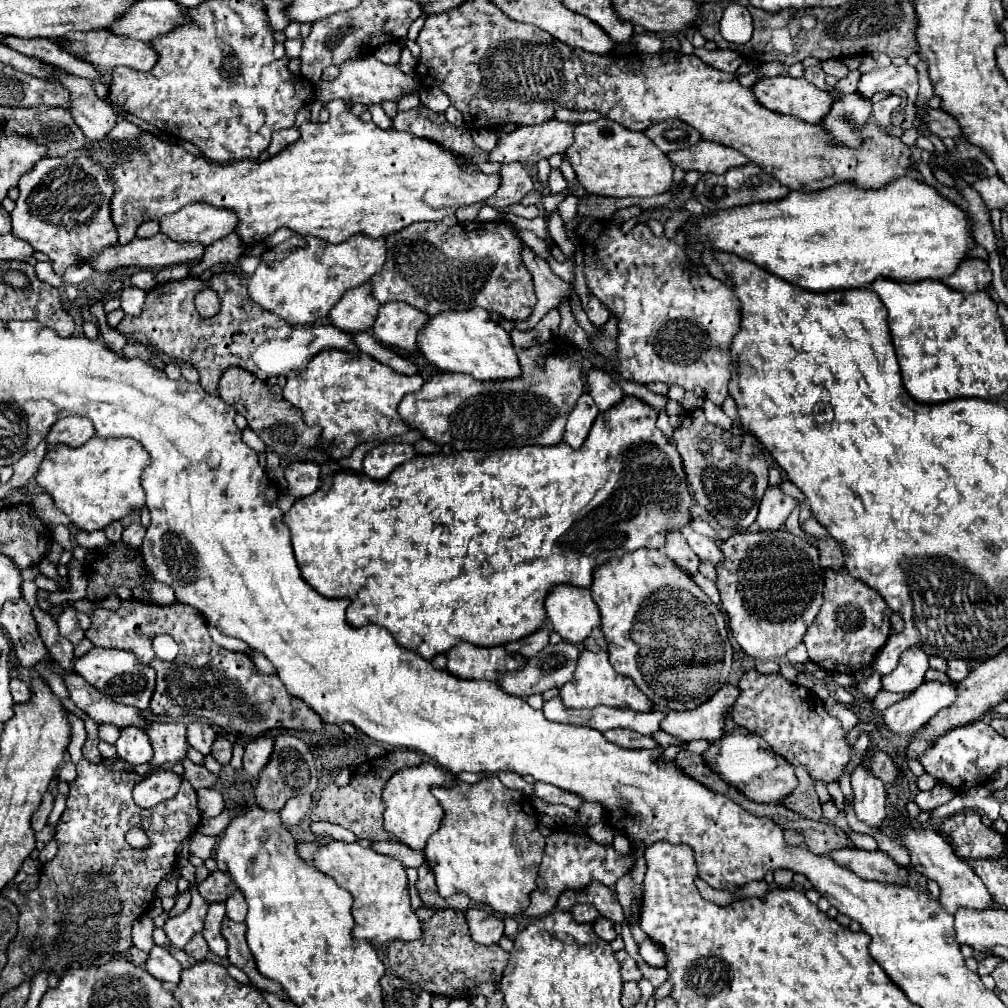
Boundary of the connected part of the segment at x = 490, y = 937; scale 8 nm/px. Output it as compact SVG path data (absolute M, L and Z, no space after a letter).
M470 908L466 912L466 922L470 928L472 940L478 944L484 944L484 946L498 944L498 940L504 936L504 922L484 910Z

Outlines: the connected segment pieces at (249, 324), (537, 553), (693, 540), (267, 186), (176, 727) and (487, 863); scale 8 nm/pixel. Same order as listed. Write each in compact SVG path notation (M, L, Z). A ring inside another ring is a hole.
M220 272L214 274L208 282L202 282L200 278L186 278L176 282L166 282L156 288L152 288L146 296L144 310L140 316L124 316L118 324L118 332L134 334L142 332L150 346L156 348L162 354L168 354L170 358L180 358L184 362L190 362L198 374L200 374L200 386L208 392L218 396L216 388L220 382L220 376L226 368L232 366L244 366L244 370L252 372L252 356L248 350L248 344L236 344L236 342L252 342L252 338L258 338L260 342L272 340L274 332L278 328L272 328L272 320L262 320L262 326L258 330L258 312L264 312L258 304L252 304L252 298L248 296L248 278L244 274L234 272ZM202 288L216 288L220 298L220 312L214 318L200 318L198 310L194 306L194 298ZM262 334L262 336L254 336ZM224 346L224 356L222 356Z
M624 396L610 410L598 414L580 450L560 442L554 446L524 446L492 452L462 450L450 456L414 456L408 460L408 464L400 464L400 468L396 468L396 472L384 480L372 480L362 472L336 472L334 476L324 478L322 486L312 496L298 498L294 506L284 514L284 524L290 528L292 548L302 578L326 598L348 598L350 606L346 610L346 622L350 622L350 626L384 626L400 642L400 646L416 652L424 660L432 660L436 654L446 654L448 648L460 642L474 646L504 646L508 642L516 642L542 628L546 618L544 600L552 586L572 584L588 588L592 584L592 572L598 564L620 558L638 548L660 548L664 546L668 532L676 532L688 526L688 508L694 504L694 498L688 492L680 454L676 446L656 428L656 418L658 412L652 406L636 396Z
M688 532L688 544L690 548L694 550L694 554L700 558L700 560L710 560L712 564L718 564L724 556L720 552L720 548L716 546L716 542L708 536L702 536L702 534L696 534L696 532Z
M342 99L331 100L324 107L330 113L328 122L304 122L300 126L300 138L276 156L264 162L242 160L234 164L212 164L204 156L190 154L180 144L164 142L128 120L118 120L108 138L100 140L100 144L88 142L84 146L94 164L102 164L108 170L108 180L114 182L110 208L118 242L128 244L136 236L136 228L146 220L160 220L186 204L202 202L214 208L234 210L238 214L238 226L234 232L248 248L264 242L278 228L290 228L302 236L316 236L330 244L340 244L358 232L380 238L400 232L412 222L440 222L444 216L454 214L460 206L488 200L500 186L500 174L486 176L472 162L466 162L468 168L462 170L456 156L436 142L412 136L408 132L380 130L372 122L366 124L346 108L346 102Z
M152 720L146 734L154 746L154 760L150 764L134 766L133 769L140 775L146 775L154 766L160 764L174 764L188 758L190 744L186 740L186 726L182 722L158 722Z
M490 776L478 784L458 782L452 788L432 788L432 794L438 798L444 808L444 822L438 832L428 838L424 848L424 856L428 866L434 872L436 886L442 898L450 898L452 894L466 894L476 902L488 904L494 912L518 916L528 908L530 894L536 888L538 866L544 856L544 836L538 830L538 818L534 822L534 806L528 796L522 792L502 788L498 776Z

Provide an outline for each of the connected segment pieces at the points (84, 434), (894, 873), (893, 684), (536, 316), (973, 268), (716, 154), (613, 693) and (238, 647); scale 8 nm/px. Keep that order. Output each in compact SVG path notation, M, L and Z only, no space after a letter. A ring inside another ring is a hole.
M68 416L64 420L58 420L52 426L52 430L46 436L46 440L48 440L48 446L68 444L72 448L78 448L84 442L88 442L94 436L94 432L96 430L92 428L92 422L90 420L84 420L80 416Z
M844 848L830 854L834 862L840 866L846 866L854 870L860 878L876 880L876 882L888 882L888 884L906 884L910 878L910 872L902 866L898 866L888 854L874 850L858 850L858 848Z
M914 648L900 654L900 662L894 672L882 678L882 688L888 692L914 692L924 682L926 672L914 672Z
M522 242L520 250L522 250L520 252L522 262L528 268L528 272L532 274L534 290L536 290L536 296L538 296L538 304L536 304L532 316L528 320L524 320L524 322L516 322L518 330L528 330L528 328L536 326L542 320L542 316L546 316L552 308L558 308L562 298L570 296L570 284L560 280L550 270L548 262L542 260L538 254L534 254L532 248L528 248L524 242Z
M968 258L960 264L956 274L944 280L948 286L952 286L958 292L978 292L990 286L992 282L992 270L988 264L980 258Z
M700 140L696 146L686 148L686 150L668 152L666 156L672 162L672 166L682 168L684 172L696 170L700 174L706 174L706 172L724 174L748 162L748 158L740 156L740 152L734 152L734 148L724 148L708 140Z
M584 650L578 658L576 676L560 688L560 696L568 708L596 708L596 706L612 706L612 708L632 708L636 712L650 712L652 700L636 688L634 680L618 674L608 662L608 652L588 652Z
M208 626L208 630L210 630L210 636L212 636L212 640L214 640L216 644L220 644L220 646L224 646L224 648L228 648L228 650L236 650L236 652L246 652L246 654L250 654L248 644L244 644L242 640L232 638L232 636L224 636L224 634L216 632L216 628L212 628L212 626Z

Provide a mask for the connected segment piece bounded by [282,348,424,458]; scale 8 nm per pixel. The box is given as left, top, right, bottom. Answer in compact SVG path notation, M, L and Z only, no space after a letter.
M330 348L318 352L302 372L290 372L282 396L302 410L308 426L322 426L322 444L330 456L344 458L362 442L408 432L410 428L400 420L396 408L404 394L418 392L422 384L420 374L396 374L390 366L380 364L364 352L350 354Z

